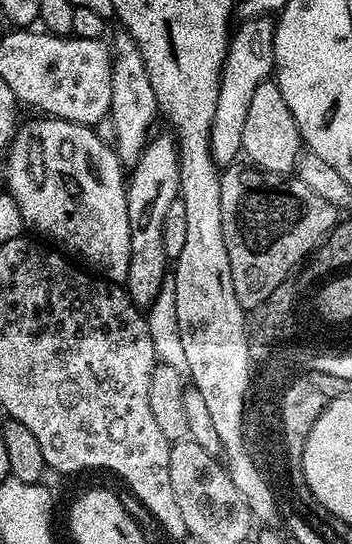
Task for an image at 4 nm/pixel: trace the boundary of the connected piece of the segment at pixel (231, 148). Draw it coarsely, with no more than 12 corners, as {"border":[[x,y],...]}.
{"border":[[246,20],[226,50],[210,151],[242,154],[250,94],[274,70],[274,27]]}

